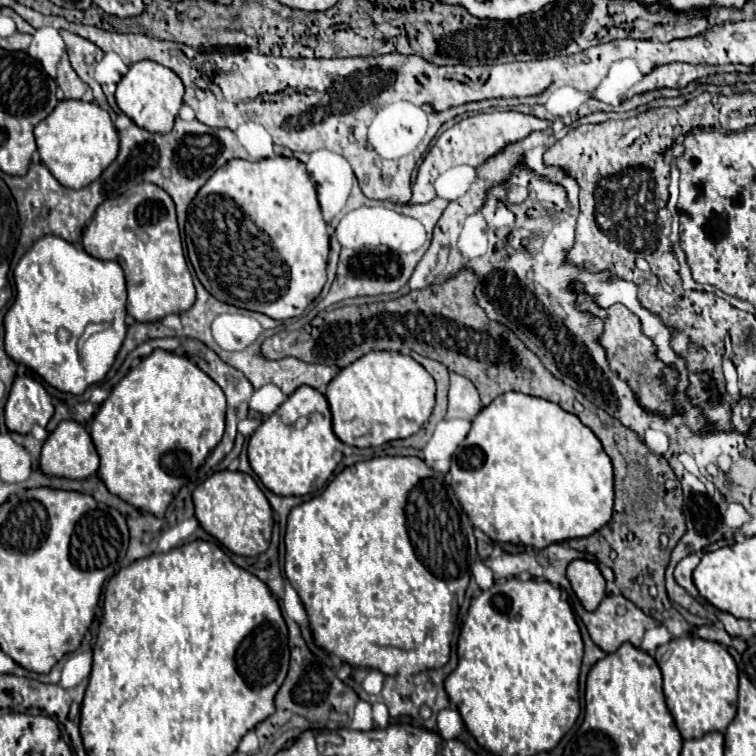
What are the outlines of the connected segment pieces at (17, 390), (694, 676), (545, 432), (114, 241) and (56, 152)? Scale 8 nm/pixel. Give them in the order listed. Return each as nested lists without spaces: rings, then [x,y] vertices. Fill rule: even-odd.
[[[18,376],[6,402],[6,426],[18,434],[30,434],[34,424],[46,426],[54,414],[52,398],[46,388],[30,378]]]
[[[688,634],[660,646],[654,658],[664,676],[666,704],[682,738],[700,738],[712,730],[726,732],[736,716],[738,700],[738,666],[730,652],[718,642]]]
[[[522,392],[500,394],[472,420],[472,430],[454,454],[450,482],[470,522],[496,542],[546,548],[554,542],[590,536],[612,518],[614,472],[598,436],[556,402]]]
[[[138,184],[130,192],[106,200],[96,208],[96,214],[88,228],[84,230],[82,238],[84,250],[98,258],[98,260],[114,260],[122,266],[126,274],[126,286],[128,286],[128,314],[138,320],[138,322],[156,322],[162,320],[168,314],[182,314],[188,308],[192,308],[196,300],[196,290],[192,282],[192,274],[186,266],[186,258],[182,252],[182,242],[178,234],[178,224],[176,224],[176,212],[174,212],[174,202],[172,198],[156,184]],[[146,234],[144,240],[138,236]]]
[[[62,100],[54,112],[34,128],[42,162],[52,176],[66,188],[84,188],[92,184],[118,156],[118,132],[110,114],[94,102]]]

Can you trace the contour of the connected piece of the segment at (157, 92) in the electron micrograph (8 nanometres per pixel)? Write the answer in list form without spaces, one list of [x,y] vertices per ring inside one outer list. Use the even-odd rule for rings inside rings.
[[[142,60],[142,62],[132,64],[128,74],[118,82],[118,88],[116,88],[118,108],[136,126],[148,132],[156,132],[156,134],[166,134],[172,130],[178,110],[182,106],[182,96],[184,96],[182,80],[170,68],[152,60]]]

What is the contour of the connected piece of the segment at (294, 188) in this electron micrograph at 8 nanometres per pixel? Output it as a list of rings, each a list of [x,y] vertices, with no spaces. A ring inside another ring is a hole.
[[[264,158],[260,162],[230,160],[222,166],[196,194],[188,206],[186,222],[186,246],[188,258],[202,286],[220,302],[262,312],[274,320],[286,320],[300,316],[306,306],[322,292],[326,284],[328,264],[328,230],[322,220],[316,200],[314,182],[306,172],[306,166],[296,158]],[[240,216],[248,216],[248,224],[240,228]],[[276,242],[300,242],[296,256],[280,256],[280,244]]]

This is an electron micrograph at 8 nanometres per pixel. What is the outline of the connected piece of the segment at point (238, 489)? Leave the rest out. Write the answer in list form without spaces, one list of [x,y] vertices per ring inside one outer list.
[[[240,470],[214,472],[206,482],[202,482],[194,490],[192,496],[194,496],[196,518],[200,526],[210,536],[214,536],[224,548],[240,556],[258,556],[268,548],[272,526],[274,526],[272,508],[264,492],[260,490],[260,486],[254,482],[250,474]]]

